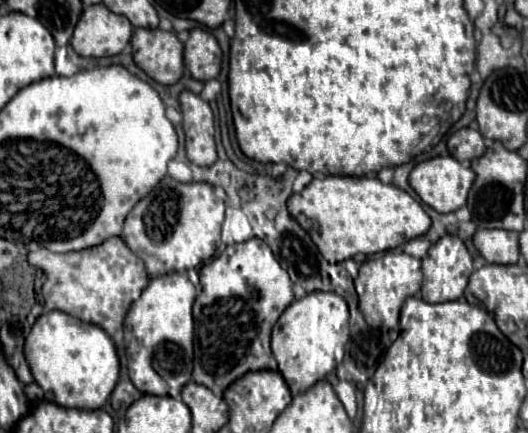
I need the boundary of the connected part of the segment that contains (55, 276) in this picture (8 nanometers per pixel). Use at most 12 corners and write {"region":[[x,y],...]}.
{"region":[[111,237],[27,261],[47,275],[47,309],[95,323],[123,347],[125,313],[149,283]]}

